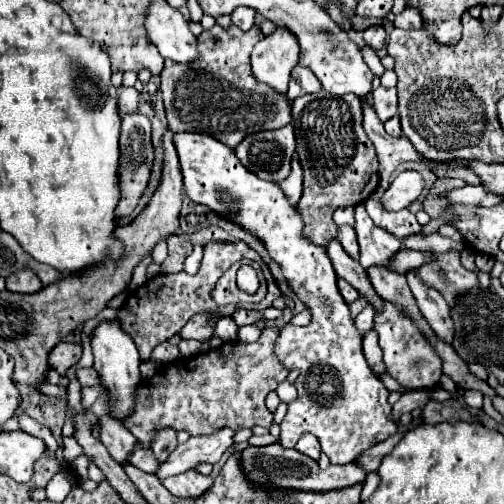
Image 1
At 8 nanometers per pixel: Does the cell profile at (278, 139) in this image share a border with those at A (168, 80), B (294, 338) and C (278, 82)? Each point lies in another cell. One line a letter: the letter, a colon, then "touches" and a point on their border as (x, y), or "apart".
A: touches (260, 131)
B: touches (251, 171)
C: apart

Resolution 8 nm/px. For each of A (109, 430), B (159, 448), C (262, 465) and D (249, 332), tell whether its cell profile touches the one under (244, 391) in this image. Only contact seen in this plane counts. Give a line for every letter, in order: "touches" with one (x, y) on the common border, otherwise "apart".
A: touches (130, 432)
B: touches (160, 429)
C: apart
D: touches (251, 342)

